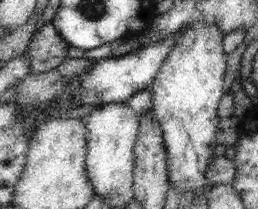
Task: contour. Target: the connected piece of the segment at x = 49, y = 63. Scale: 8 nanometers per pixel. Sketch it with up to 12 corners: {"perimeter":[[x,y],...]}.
{"perimeter":[[53,19],[22,52],[28,74],[49,72],[67,60],[70,44]]}

